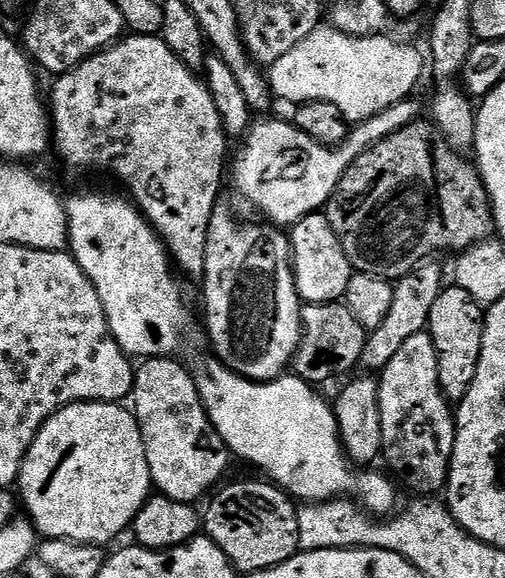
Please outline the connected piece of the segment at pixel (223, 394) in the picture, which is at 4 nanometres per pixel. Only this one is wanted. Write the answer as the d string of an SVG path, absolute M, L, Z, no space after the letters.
M211 350L192 351L186 358L192 372L192 380L200 394L202 405L210 417L216 432L228 446L229 452L245 459L252 467L265 471L267 478L281 491L296 501L327 501L337 497L351 497L359 501L376 517L388 517L397 510L396 487L387 474L379 475L376 469L357 469L344 454L340 443L340 426L333 404L319 395L313 384L299 379L295 373L285 373L269 383L255 383L244 379L237 371L229 369Z

